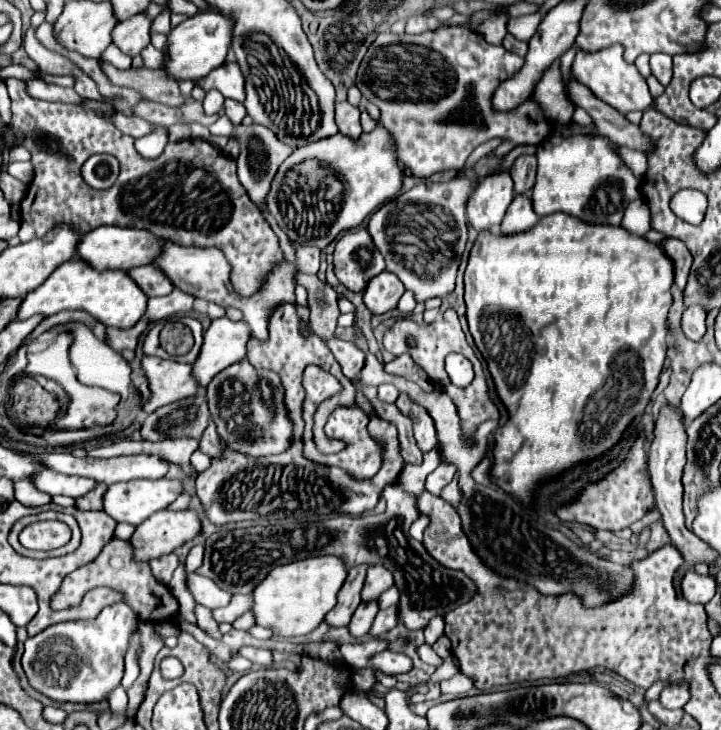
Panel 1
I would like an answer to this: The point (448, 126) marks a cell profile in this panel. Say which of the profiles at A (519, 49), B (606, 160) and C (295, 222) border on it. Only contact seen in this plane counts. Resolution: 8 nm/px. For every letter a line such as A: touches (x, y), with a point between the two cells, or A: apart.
A: touches (512, 52)
B: touches (545, 139)
C: touches (393, 140)

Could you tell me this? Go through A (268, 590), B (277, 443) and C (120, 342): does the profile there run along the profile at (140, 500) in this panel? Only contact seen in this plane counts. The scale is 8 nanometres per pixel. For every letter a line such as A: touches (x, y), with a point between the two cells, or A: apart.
A: apart
B: apart
C: apart

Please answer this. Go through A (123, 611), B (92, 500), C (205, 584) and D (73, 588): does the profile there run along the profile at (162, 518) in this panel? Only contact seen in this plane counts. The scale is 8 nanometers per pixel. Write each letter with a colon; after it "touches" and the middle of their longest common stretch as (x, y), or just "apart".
A: apart
B: apart
C: apart
D: touches (133, 553)

